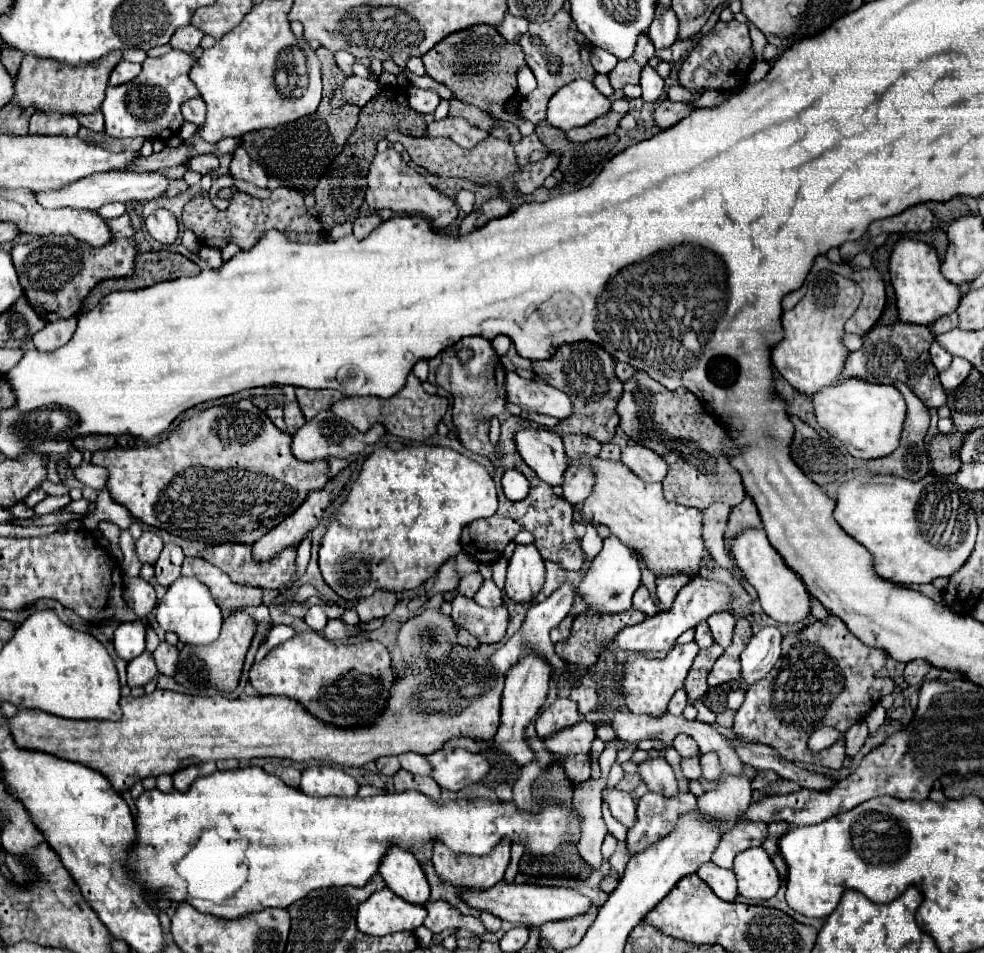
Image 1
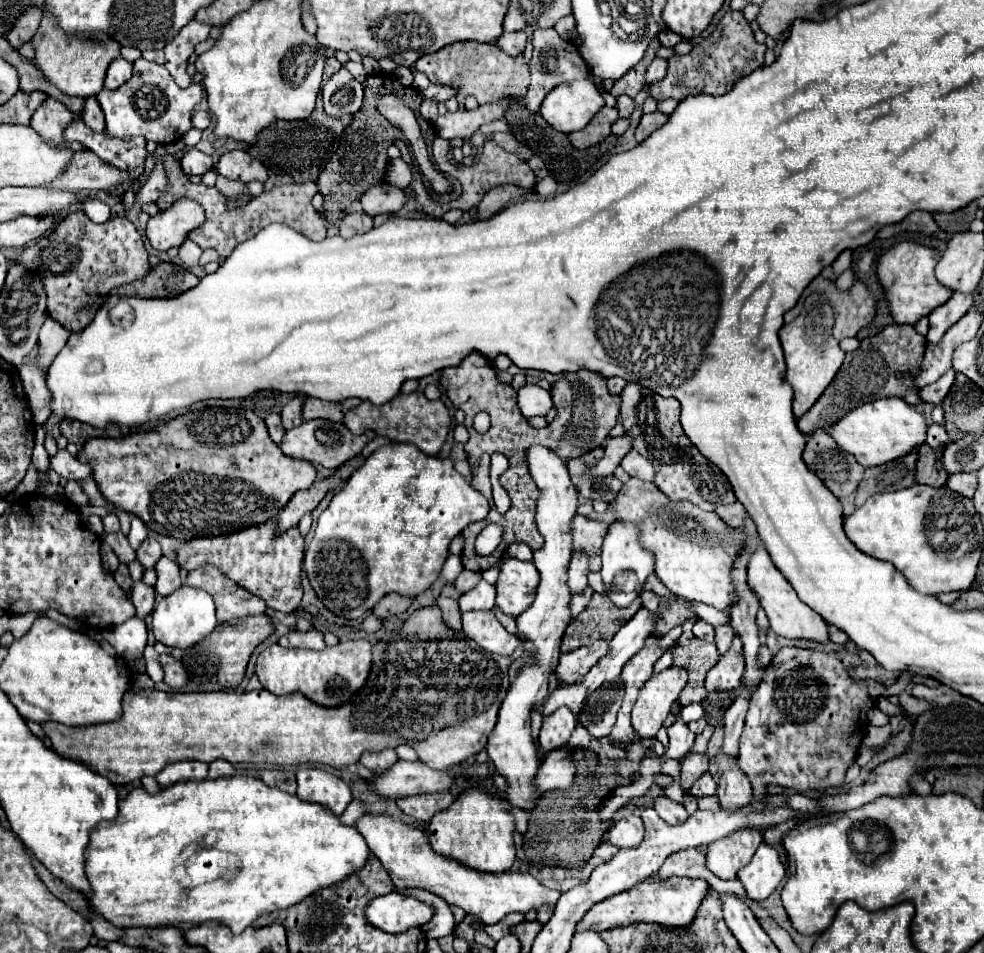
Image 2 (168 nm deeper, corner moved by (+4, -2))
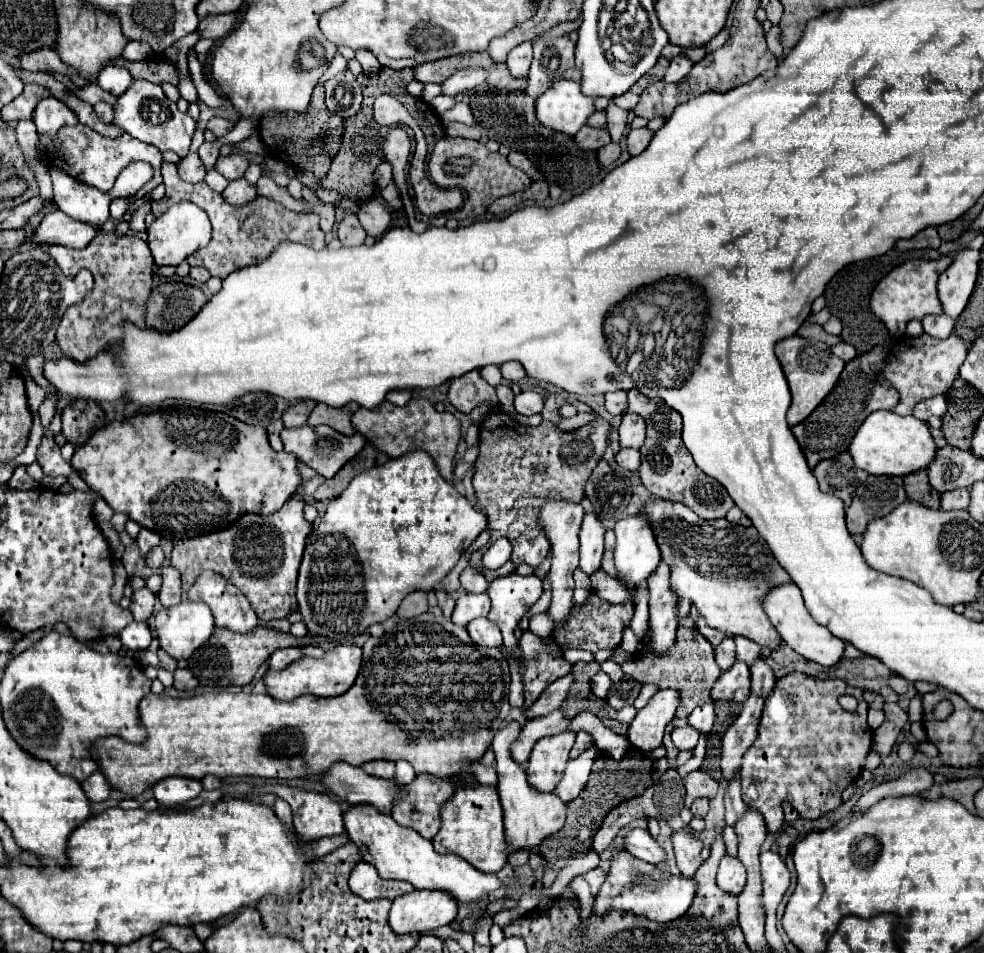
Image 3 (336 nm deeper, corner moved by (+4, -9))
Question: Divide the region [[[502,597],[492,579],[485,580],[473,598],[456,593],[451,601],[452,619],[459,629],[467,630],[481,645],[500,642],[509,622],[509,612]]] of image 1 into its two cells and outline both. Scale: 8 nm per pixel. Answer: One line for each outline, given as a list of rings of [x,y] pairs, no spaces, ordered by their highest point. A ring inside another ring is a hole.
[[[489,579],[483,582],[473,600],[485,608],[496,608],[504,605],[502,597],[500,588],[496,586],[492,579]]]
[[[456,593],[451,601],[451,616],[459,629],[467,630],[481,645],[503,640],[509,622],[506,606],[485,608],[473,598]]]

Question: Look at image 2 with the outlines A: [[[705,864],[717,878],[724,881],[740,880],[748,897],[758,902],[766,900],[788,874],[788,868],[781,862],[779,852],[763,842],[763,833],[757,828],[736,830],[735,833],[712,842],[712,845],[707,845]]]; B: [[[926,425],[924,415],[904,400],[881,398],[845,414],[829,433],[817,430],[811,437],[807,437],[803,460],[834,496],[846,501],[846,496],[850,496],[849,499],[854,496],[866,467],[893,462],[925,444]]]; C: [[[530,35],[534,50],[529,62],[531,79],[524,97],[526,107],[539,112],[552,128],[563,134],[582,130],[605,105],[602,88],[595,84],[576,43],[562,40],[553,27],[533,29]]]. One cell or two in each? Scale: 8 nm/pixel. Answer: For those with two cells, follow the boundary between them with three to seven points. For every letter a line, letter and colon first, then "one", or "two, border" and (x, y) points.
A: two, border (762, 842), (755, 849), (751, 859), (736, 874), (737, 878)
B: two, border (829, 433), (829, 436), (842, 449), (848, 451), (865, 467)
C: two, border (590, 77), (561, 81), (543, 98), (539, 105), (539, 111)

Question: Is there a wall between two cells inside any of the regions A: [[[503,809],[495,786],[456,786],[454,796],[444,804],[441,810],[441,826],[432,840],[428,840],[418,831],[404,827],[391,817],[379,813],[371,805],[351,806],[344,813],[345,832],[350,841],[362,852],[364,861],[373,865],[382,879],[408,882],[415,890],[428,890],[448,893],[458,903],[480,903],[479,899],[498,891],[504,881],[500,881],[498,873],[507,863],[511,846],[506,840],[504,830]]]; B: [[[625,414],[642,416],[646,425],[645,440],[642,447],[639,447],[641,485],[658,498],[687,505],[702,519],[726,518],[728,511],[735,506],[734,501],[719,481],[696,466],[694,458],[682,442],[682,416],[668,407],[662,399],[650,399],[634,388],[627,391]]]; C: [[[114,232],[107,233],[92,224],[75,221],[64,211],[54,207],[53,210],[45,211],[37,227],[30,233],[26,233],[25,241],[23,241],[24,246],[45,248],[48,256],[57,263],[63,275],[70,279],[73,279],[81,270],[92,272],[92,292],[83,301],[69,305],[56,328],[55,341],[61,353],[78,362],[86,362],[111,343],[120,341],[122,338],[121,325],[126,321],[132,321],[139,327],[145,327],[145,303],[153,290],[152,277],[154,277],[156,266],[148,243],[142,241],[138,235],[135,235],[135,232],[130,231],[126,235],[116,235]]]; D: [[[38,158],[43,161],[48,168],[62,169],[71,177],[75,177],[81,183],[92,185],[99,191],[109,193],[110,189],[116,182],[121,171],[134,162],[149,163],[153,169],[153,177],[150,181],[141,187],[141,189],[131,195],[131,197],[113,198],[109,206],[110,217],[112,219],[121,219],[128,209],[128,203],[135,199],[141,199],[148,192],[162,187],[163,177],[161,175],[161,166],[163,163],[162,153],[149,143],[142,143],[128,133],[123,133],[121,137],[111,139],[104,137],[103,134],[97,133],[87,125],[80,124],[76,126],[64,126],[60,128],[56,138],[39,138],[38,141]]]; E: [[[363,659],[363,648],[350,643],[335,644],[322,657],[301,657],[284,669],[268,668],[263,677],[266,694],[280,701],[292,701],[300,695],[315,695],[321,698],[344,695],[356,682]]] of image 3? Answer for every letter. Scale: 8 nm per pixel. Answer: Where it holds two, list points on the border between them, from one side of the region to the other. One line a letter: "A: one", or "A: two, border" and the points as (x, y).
A: two, border (431, 840), (431, 844), (437, 852), (457, 854), (480, 871), (494, 874)
B: one
C: two, border (99, 228), (81, 248), (58, 244), (45, 248)
D: one
E: one

